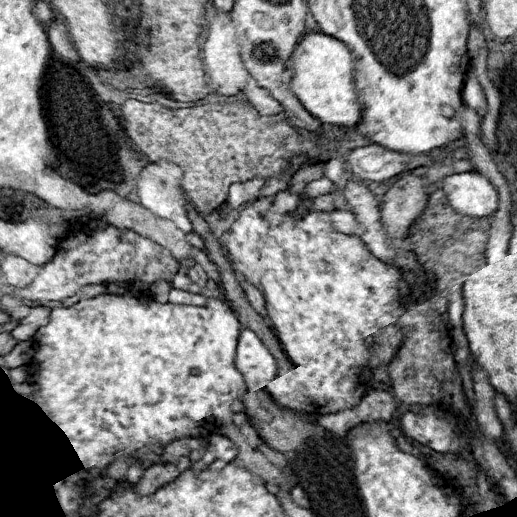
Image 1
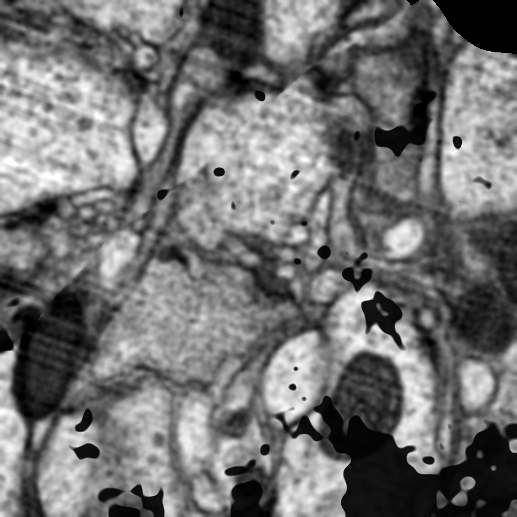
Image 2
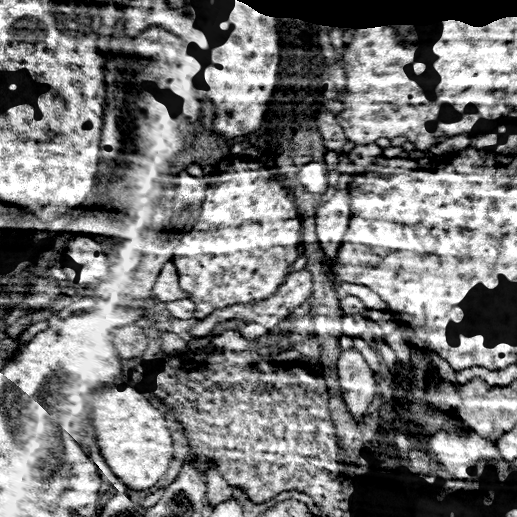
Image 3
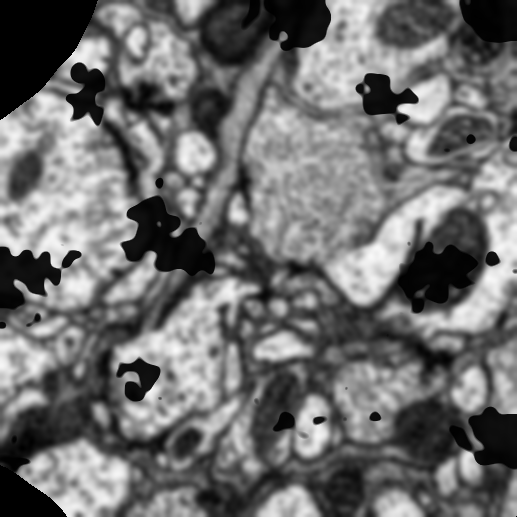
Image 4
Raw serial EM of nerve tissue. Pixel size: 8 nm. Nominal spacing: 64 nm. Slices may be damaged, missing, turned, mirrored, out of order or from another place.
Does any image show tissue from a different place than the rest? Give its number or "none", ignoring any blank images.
none

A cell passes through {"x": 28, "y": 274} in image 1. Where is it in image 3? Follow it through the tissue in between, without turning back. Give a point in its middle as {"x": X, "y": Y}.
{"x": 510, "y": 444}

